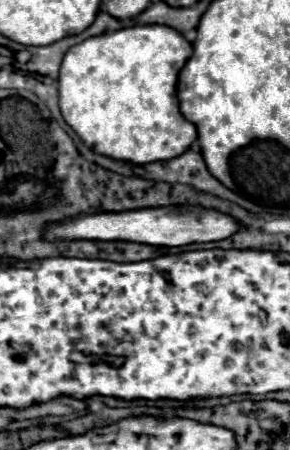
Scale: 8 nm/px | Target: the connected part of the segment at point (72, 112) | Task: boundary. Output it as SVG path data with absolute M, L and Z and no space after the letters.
M166 25L124 27L70 47L64 55L58 79L60 111L64 121L92 151L112 159L144 165L182 155L198 137L196 127L182 119L176 99L176 79L190 55L192 45L176 29Z

